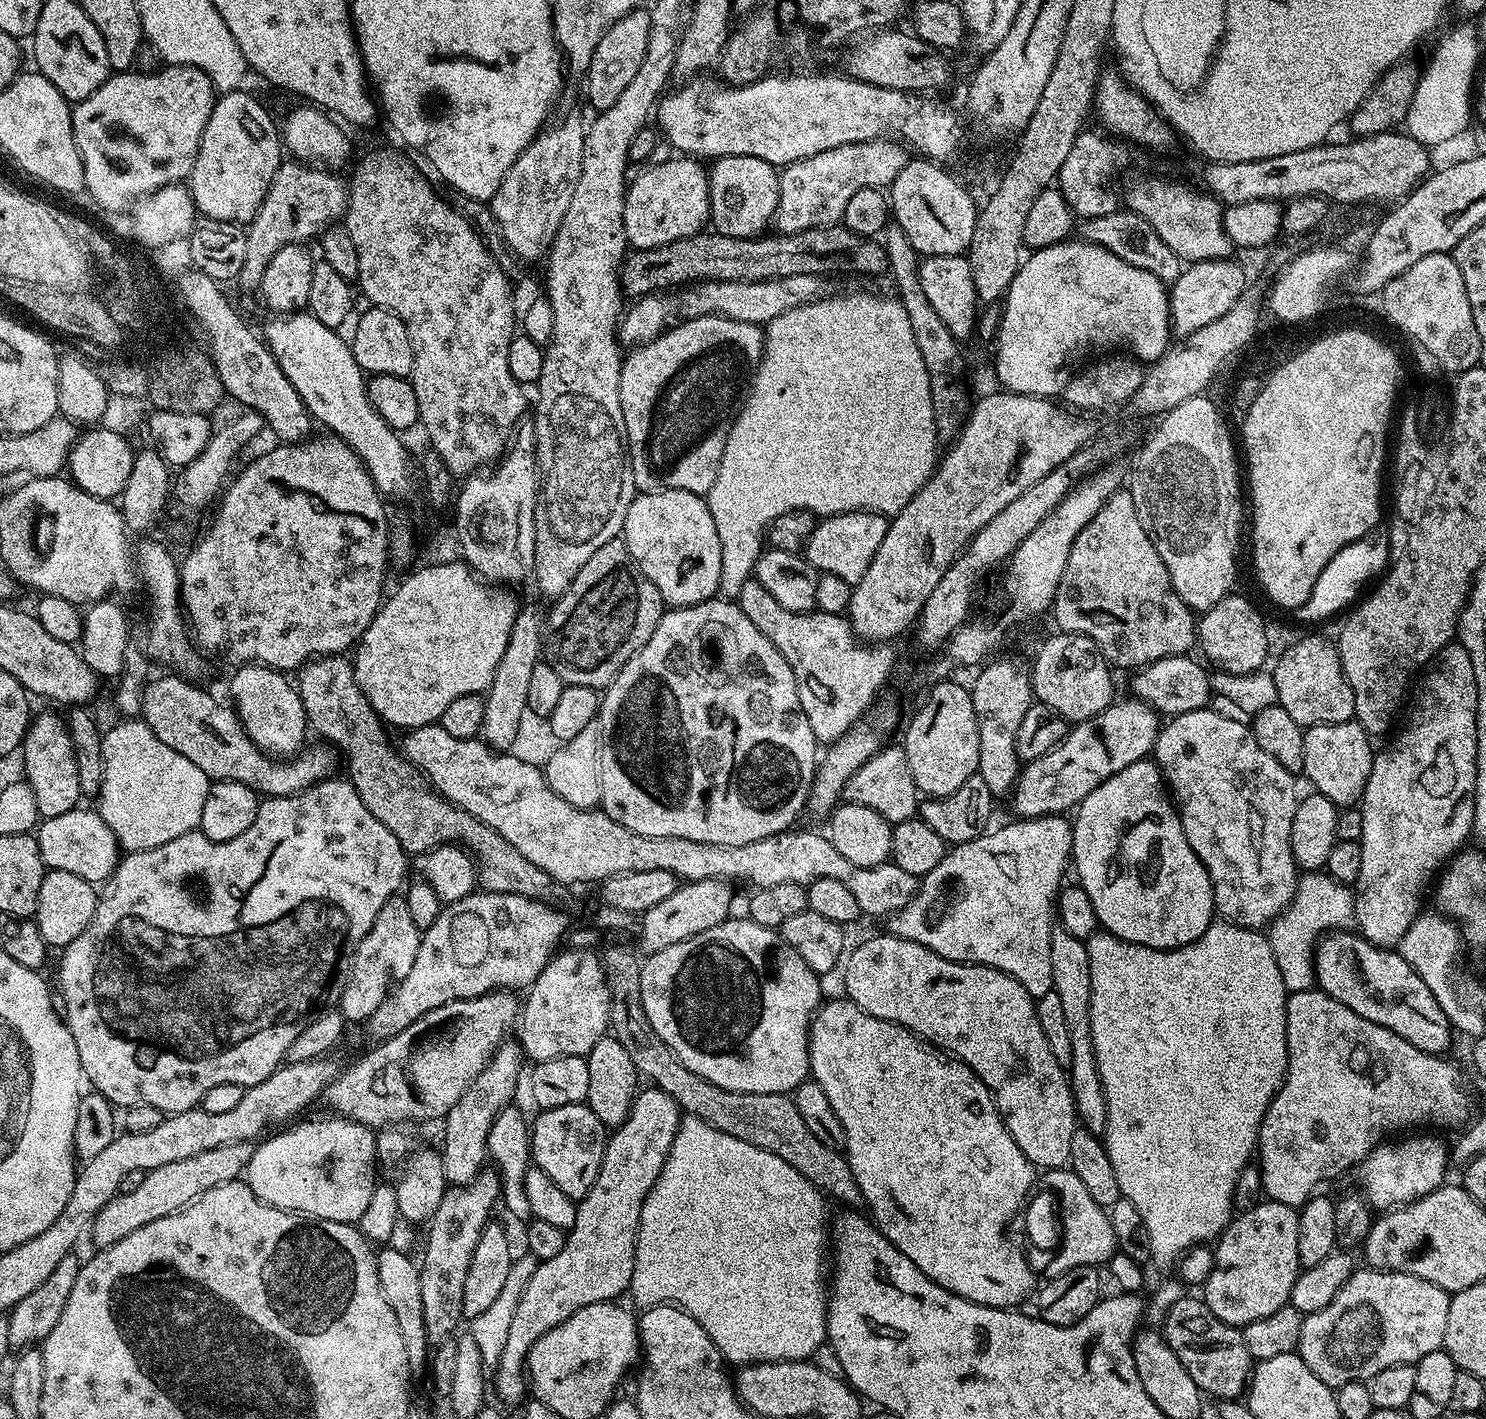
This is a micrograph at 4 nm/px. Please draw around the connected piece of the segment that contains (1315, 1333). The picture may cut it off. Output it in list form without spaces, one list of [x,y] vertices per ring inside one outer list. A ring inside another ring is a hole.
[[[1367,1266],[1361,1268],[1361,1272],[1360,1269],[1353,1271],[1352,1277],[1346,1282],[1346,1286],[1342,1286],[1342,1290],[1338,1290],[1338,1294],[1334,1294],[1334,1300],[1328,1306],[1322,1306],[1322,1310],[1317,1312],[1307,1313],[1302,1322],[1298,1355],[1302,1358],[1302,1362],[1306,1362],[1306,1366],[1310,1366],[1310,1370],[1314,1370],[1314,1374],[1318,1374],[1318,1378],[1322,1378],[1322,1382],[1326,1382],[1328,1387],[1333,1390],[1346,1386],[1346,1382],[1354,1382],[1355,1380],[1367,1382],[1371,1376],[1379,1374],[1390,1366],[1398,1366],[1399,1364],[1415,1365],[1422,1358],[1426,1358],[1426,1354],[1441,1351],[1446,1338],[1446,1317],[1450,1315],[1449,1293],[1444,1292],[1438,1286],[1434,1286],[1434,1282],[1426,1282],[1422,1278],[1411,1276],[1405,1272],[1385,1272]]]

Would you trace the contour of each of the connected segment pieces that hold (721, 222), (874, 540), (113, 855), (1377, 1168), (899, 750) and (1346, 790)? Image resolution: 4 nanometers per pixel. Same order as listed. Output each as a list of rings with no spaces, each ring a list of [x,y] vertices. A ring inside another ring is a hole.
[[[722,156],[711,165],[708,174],[708,197],[712,199],[710,224],[721,236],[742,236],[756,238],[765,231],[764,227],[773,223],[780,197],[780,177],[770,162],[753,156]]]
[[[843,512],[837,516],[823,517],[810,534],[806,545],[806,559],[817,573],[838,574],[847,584],[855,586],[866,574],[882,538],[886,538],[890,520],[879,512]]]
[[[77,806],[61,816],[41,819],[34,835],[45,869],[66,870],[66,874],[78,874],[78,878],[100,886],[114,874],[116,865],[122,859],[122,849],[99,811],[92,809],[91,812],[84,807]]]
[[[1408,1134],[1391,1142],[1381,1142],[1361,1164],[1356,1165],[1354,1175],[1360,1183],[1359,1191],[1373,1209],[1399,1208],[1402,1204],[1410,1204],[1413,1200],[1430,1194],[1445,1183],[1444,1175],[1450,1165],[1449,1145],[1444,1145],[1436,1136],[1416,1135],[1420,1134]]]
[[[899,743],[891,744],[879,748],[871,758],[862,762],[862,766],[858,766],[858,770],[854,770],[854,774],[850,774],[850,778],[846,778],[843,799],[849,804],[878,810],[882,818],[895,826],[917,815],[922,796],[916,791],[914,774],[910,774],[910,758],[906,758],[906,750]]]
[[[1355,719],[1337,724],[1323,724],[1307,729],[1304,734],[1304,771],[1315,791],[1321,792],[1337,806],[1352,806],[1363,797],[1370,778],[1373,741],[1368,731]]]

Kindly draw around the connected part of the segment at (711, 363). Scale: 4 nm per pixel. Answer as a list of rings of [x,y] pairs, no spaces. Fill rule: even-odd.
[[[694,316],[685,319],[685,324],[669,327],[656,340],[648,344],[639,345],[635,350],[627,353],[626,359],[620,366],[620,397],[622,398],[622,418],[624,419],[624,435],[626,437],[626,452],[632,465],[632,477],[640,492],[659,492],[662,488],[686,490],[699,496],[704,496],[712,489],[718,478],[718,468],[722,466],[722,456],[726,450],[726,440],[736,420],[736,415],[744,407],[746,389],[750,384],[750,377],[760,366],[760,359],[764,357],[765,329],[758,324],[738,322],[725,316]]]

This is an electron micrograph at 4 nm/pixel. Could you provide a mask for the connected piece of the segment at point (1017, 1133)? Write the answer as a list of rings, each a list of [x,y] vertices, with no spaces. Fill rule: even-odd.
[[[883,935],[864,940],[853,952],[851,949],[847,953],[842,964],[843,995],[866,1010],[866,1014],[909,1028],[915,1036],[969,1064],[992,1093],[1004,1125],[1028,1161],[1040,1170],[1065,1167],[1070,1158],[1070,1138],[1074,1138],[1078,1127],[1076,1103],[1068,1073],[1058,1058],[1050,1054],[1046,1034],[1042,1034],[1042,1026],[1038,1026],[1034,997],[1015,978],[996,968],[959,964],[934,954],[918,942]]]

